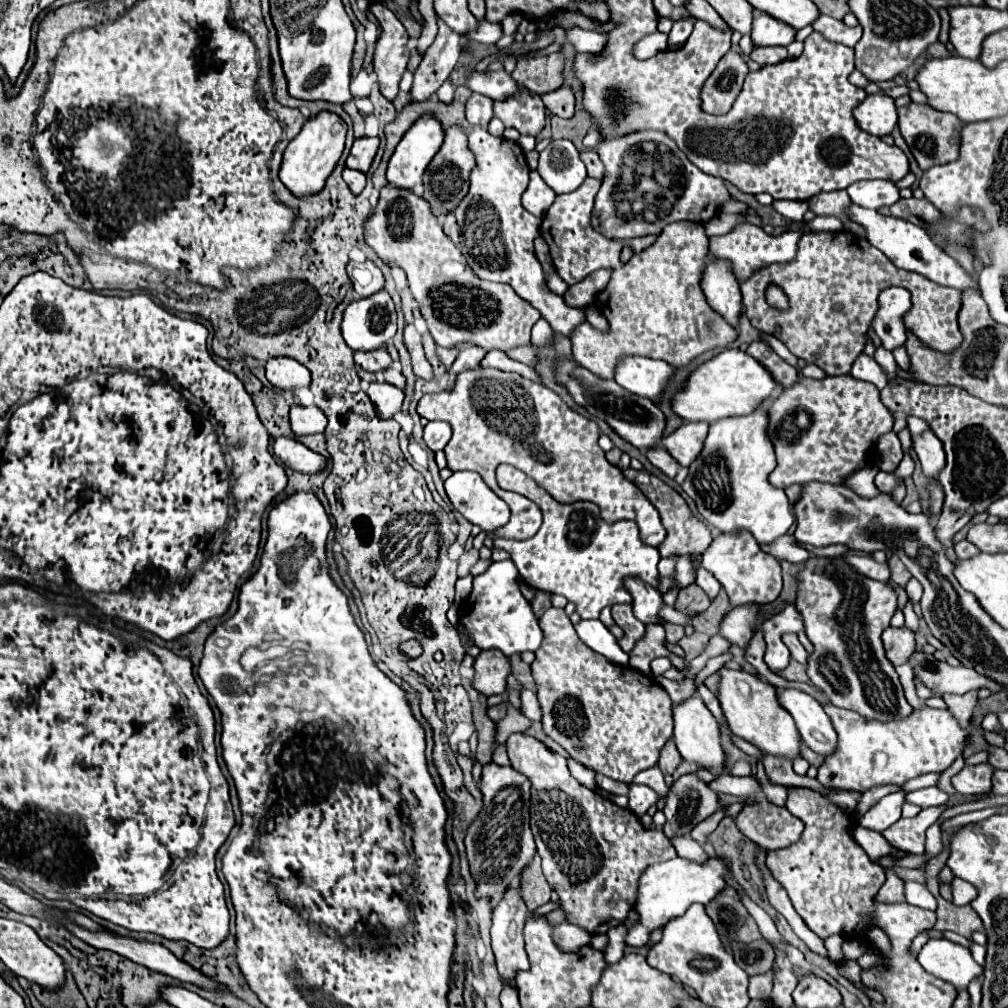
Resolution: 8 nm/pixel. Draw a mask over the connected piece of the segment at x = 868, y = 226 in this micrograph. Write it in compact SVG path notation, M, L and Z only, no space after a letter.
M850 204L844 214L848 218L852 218L852 222L864 226L866 230L866 238L868 242L878 248L880 252L884 252L898 268L904 270L912 270L918 272L926 278L930 278L932 282L938 282L942 286L950 286L950 288L958 288L958 290L968 290L968 288L976 288L980 290L980 286L976 284L976 280L954 260L950 258L946 252L942 252L940 248L934 246L934 242L930 240L930 236L924 232L924 228L912 224L912 222L904 222L900 218L892 218L892 216L882 216L876 210L868 210L868 208L860 208L856 204Z

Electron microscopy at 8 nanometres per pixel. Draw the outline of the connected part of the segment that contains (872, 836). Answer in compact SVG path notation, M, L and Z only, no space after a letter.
M856 824L852 834L854 834L856 842L864 848L864 852L870 856L872 862L878 862L882 856L892 852L892 846L882 838L882 834L878 834L874 830L866 830L860 824Z

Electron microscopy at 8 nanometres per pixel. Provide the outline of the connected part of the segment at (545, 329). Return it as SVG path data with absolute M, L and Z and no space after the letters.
M538 320L532 328L532 344L536 346L546 346L552 342L552 328L548 322L544 320Z

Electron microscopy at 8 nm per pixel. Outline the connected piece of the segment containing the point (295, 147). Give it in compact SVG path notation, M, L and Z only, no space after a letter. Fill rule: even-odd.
M320 112L318 116L310 118L304 124L304 128L300 130L300 134L284 150L282 166L280 166L280 172L278 172L280 182L296 198L318 194L324 188L326 178L334 170L334 166L336 166L336 162L338 162L338 158L344 150L344 136L346 136L346 124L336 114Z

